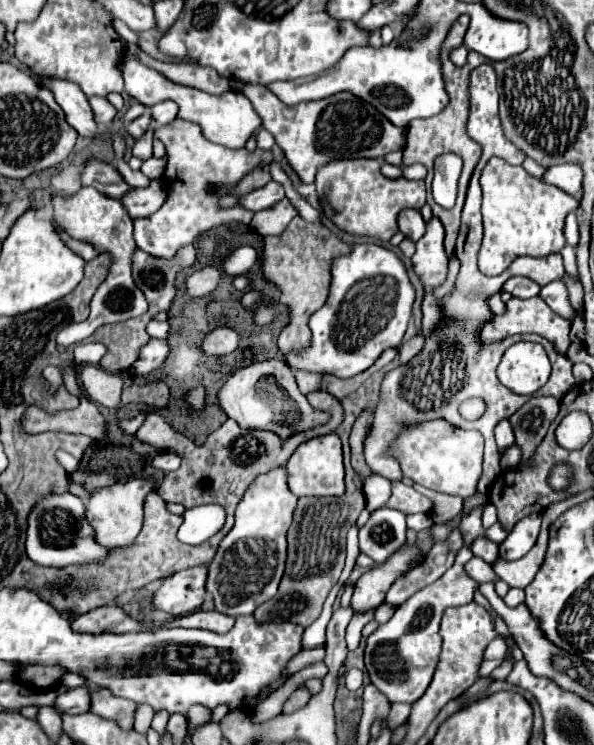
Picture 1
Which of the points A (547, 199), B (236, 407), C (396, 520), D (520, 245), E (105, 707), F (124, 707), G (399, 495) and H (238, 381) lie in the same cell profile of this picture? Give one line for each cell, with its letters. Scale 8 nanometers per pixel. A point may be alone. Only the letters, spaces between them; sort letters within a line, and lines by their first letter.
A D
B H
C
E F
G

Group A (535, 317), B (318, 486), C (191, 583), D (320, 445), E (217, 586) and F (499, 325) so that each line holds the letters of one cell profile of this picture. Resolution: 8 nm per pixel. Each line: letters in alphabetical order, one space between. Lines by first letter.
A F
B D
C
E

